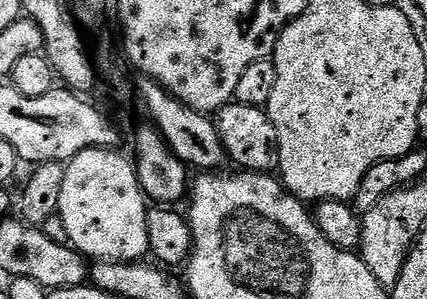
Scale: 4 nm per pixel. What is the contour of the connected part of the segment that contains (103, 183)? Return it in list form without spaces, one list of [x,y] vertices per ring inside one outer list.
[[[89,148],[74,157],[65,165],[66,178],[60,192],[60,206],[57,219],[62,220],[66,231],[65,239],[70,247],[81,252],[94,262],[108,264],[132,264],[143,259],[142,255],[150,252],[148,240],[148,197],[138,180],[138,169],[135,161],[121,156],[114,148]]]

